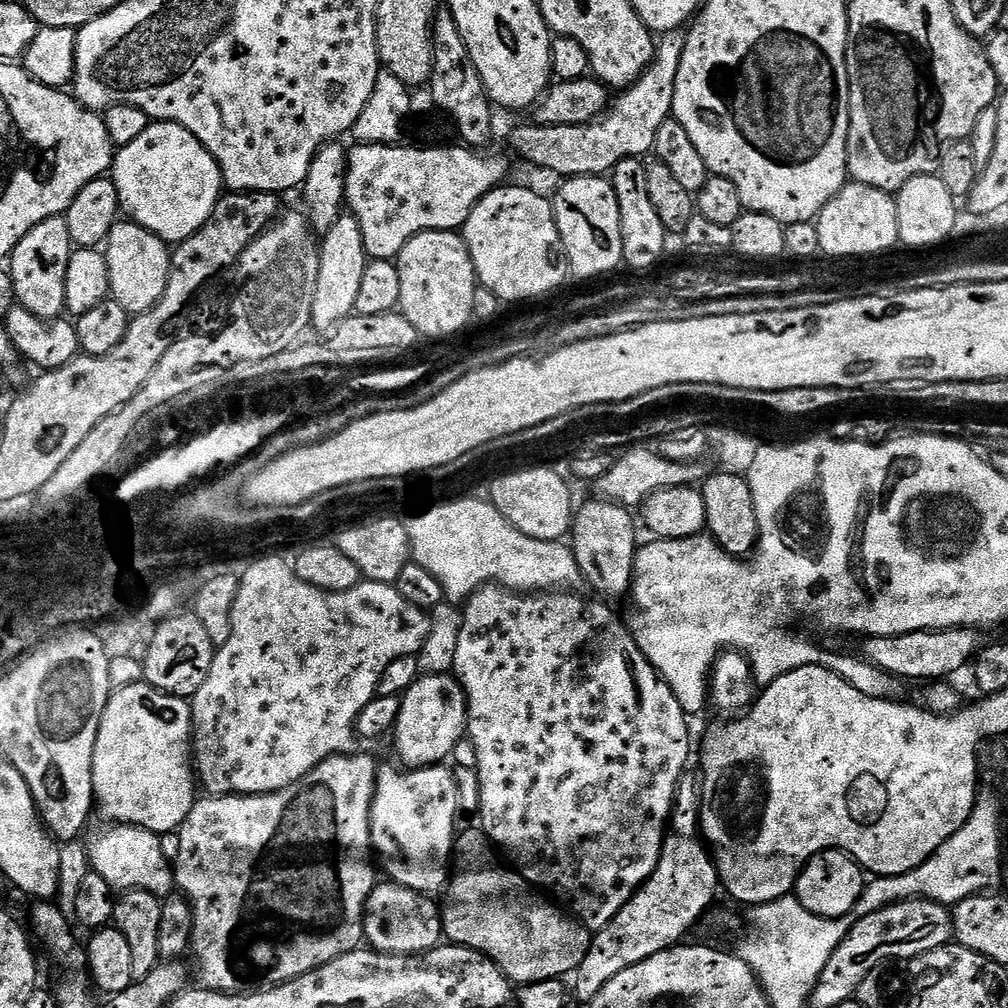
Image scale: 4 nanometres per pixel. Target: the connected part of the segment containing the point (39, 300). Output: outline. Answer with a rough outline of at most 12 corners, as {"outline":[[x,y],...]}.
{"outline":[[64,216],[38,222],[7,265],[15,303],[66,312],[73,251]]}

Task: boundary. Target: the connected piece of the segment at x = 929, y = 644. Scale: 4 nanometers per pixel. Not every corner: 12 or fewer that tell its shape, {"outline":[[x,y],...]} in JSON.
{"outline":[[974,628],[866,636],[859,655],[893,678],[952,678],[982,647]]}

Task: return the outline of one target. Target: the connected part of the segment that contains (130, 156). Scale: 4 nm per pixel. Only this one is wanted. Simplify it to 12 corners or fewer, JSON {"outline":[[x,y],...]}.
{"outline":[[169,120],[115,153],[127,219],[169,246],[225,191],[210,150]]}

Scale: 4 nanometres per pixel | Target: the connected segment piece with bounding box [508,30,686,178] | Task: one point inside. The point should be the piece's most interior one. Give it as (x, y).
(626, 131)

